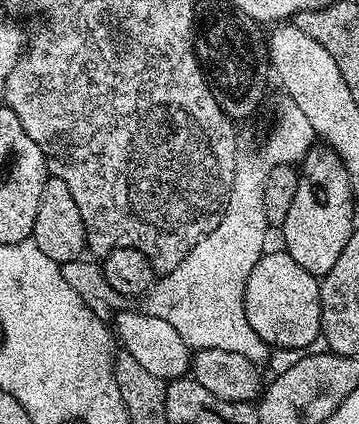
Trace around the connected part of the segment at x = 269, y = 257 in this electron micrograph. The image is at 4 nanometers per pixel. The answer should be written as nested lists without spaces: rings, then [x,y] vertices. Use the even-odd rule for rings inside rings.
[[[282,249],[264,252],[245,284],[245,314],[251,328],[271,348],[280,346],[283,350],[302,351],[321,334],[319,324],[320,279],[305,272],[293,256]]]

